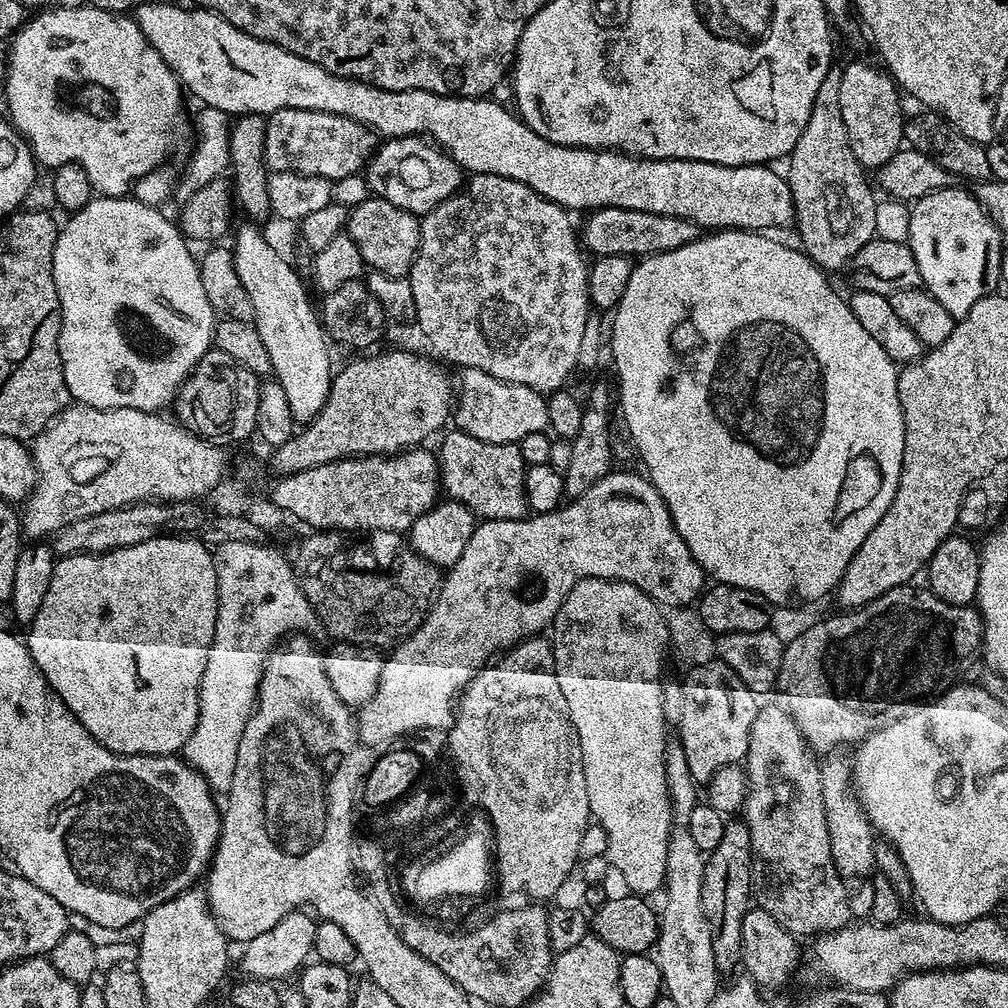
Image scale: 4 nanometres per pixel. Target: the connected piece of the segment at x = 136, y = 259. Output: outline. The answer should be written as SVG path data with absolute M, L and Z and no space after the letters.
M97 195L86 206L67 217L68 221L56 233L52 273L54 286L58 290L60 303L60 357L62 370L66 378L69 397L77 404L88 404L96 408L130 407L134 410L159 413L176 399L181 384L196 369L196 364L213 347L212 331L216 328L218 313L210 306L210 298L206 298L206 290L202 290L200 265L197 257L192 257L189 241L175 223L172 224L160 213L159 207L144 204L135 198L123 196Z

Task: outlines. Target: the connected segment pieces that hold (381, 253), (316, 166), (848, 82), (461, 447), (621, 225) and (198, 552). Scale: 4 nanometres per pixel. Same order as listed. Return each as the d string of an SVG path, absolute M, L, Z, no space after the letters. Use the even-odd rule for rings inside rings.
M369 198L349 211L346 232L358 246L365 265L371 271L403 277L412 271L412 263L416 260L416 251L420 245L420 220L417 213L402 210L394 206L394 202Z
M287 108L273 112L267 121L264 161L269 173L297 172L335 182L359 173L378 147L377 133L342 114Z
M864 60L843 65L842 82L839 87L839 105L850 150L865 170L879 170L905 143L904 125L906 115L900 109L898 85L883 67L875 68Z
M452 430L440 444L438 463L443 491L470 509L473 516L480 520L522 520L529 515L524 485L526 465L519 443L482 442L468 433Z
M597 208L592 216L578 232L578 240L585 253L593 257L598 256L626 256L629 258L643 258L653 256L659 252L678 250L678 246L686 246L691 240L697 239L698 229L686 218L674 218L666 214L650 214L642 210L622 210L621 208Z
M161 534L138 546L126 546L113 552L86 552L83 556L59 557L52 566L50 590L46 590L46 598L42 598L42 610L38 610L34 622L26 632L30 654L58 698L66 702L74 718L78 718L78 722L82 722L82 726L90 730L99 744L106 746L106 750L123 756L170 756L179 753L190 734L194 734L194 726L198 722L202 674L206 670L218 614L216 561L209 546L199 539L168 535Z

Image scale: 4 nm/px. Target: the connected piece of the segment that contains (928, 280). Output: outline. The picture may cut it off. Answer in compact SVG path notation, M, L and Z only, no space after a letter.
M959 186L926 194L910 208L910 230L907 245L918 262L921 285L953 318L967 314L970 306L1001 283L1000 254L1002 233L976 201L975 195Z

